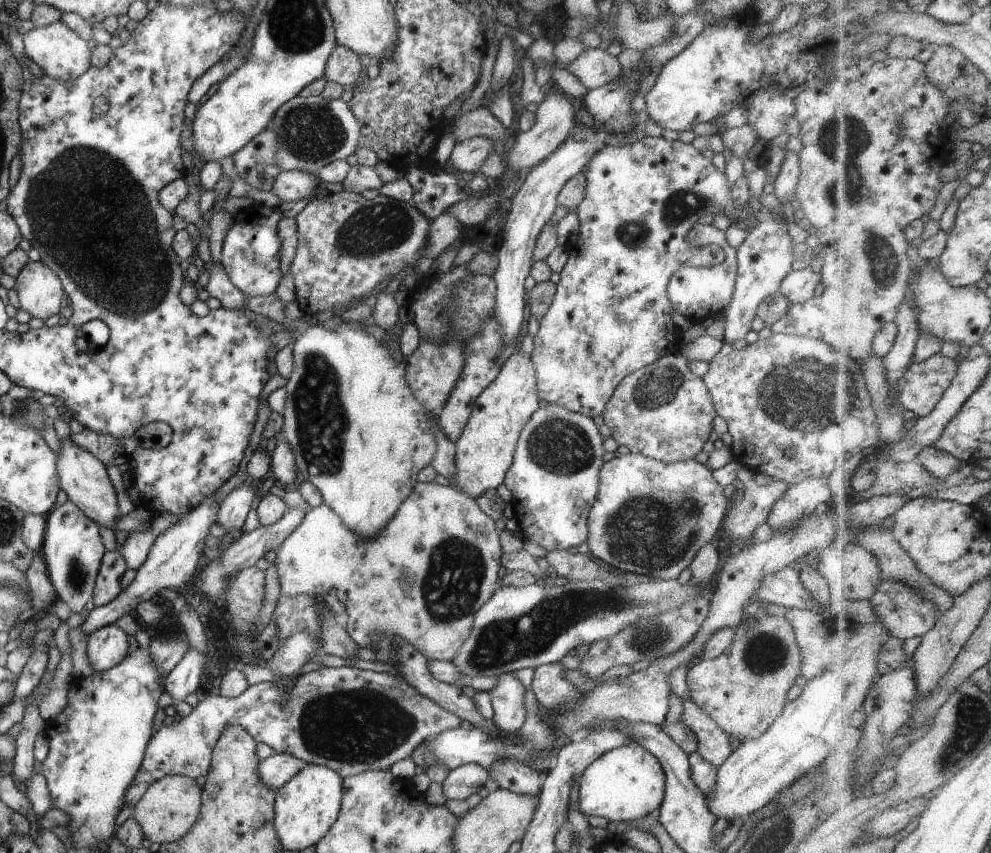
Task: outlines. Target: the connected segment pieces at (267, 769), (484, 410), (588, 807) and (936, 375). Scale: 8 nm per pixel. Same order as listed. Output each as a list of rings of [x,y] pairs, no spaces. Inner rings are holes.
[[[273,753],[257,763],[257,772],[261,782],[276,791],[292,776],[295,776],[306,762],[289,753]]]
[[[515,350],[502,364],[498,375],[479,393],[474,402],[475,408],[471,411],[461,431],[461,436],[453,443],[456,468],[453,480],[455,490],[474,499],[482,492],[495,489],[503,482],[505,471],[509,468],[513,458],[519,433],[531,414],[537,410],[539,399],[536,393],[535,369],[530,355],[522,353],[521,350]]]
[[[629,743],[600,754],[587,765],[579,782],[579,811],[612,820],[643,818],[664,797],[664,772],[660,762],[641,745]]]
[[[939,353],[925,362],[913,362],[898,382],[901,408],[911,410],[916,417],[931,414],[958,376],[959,360]]]

